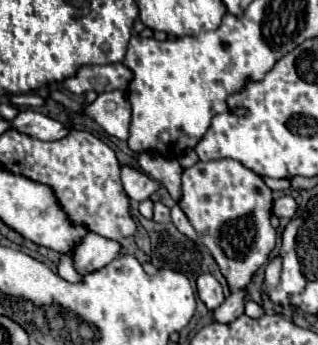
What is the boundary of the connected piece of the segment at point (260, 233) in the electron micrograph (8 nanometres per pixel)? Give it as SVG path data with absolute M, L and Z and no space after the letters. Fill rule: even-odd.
M235 160L197 162L193 168L183 170L183 198L179 206L215 258L231 292L229 298L213 310L217 322L227 324L243 314L245 288L253 274L267 264L269 254L275 248L275 228L269 222L271 202L271 190L263 184L261 176Z

